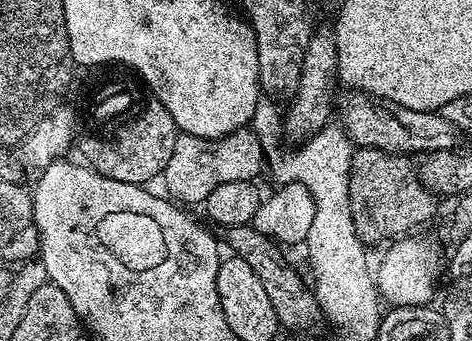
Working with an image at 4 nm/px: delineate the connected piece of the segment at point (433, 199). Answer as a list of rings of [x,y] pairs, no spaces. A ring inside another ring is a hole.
[[[365,146],[353,149],[348,167],[348,183],[354,228],[365,244],[388,244],[397,238],[411,235],[436,214],[437,195],[431,194],[422,184],[413,159],[407,154],[391,154],[386,150]]]

